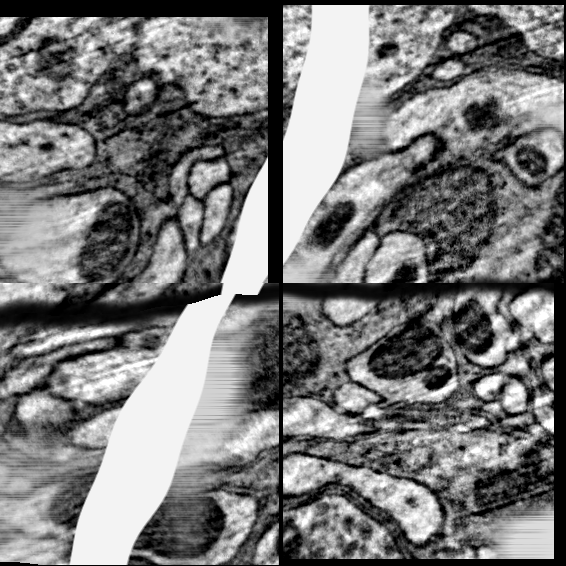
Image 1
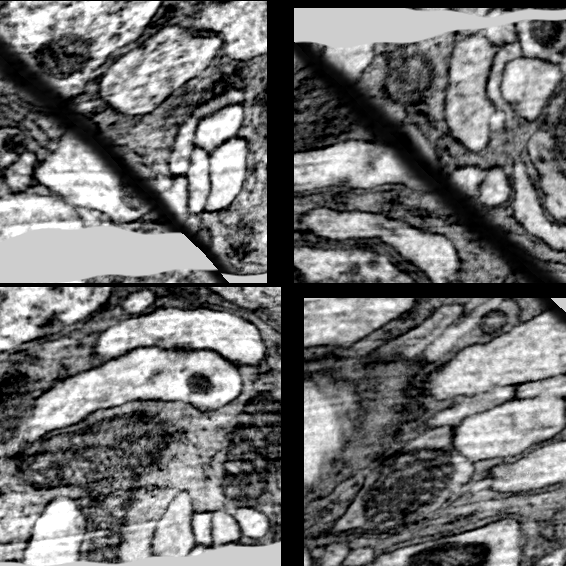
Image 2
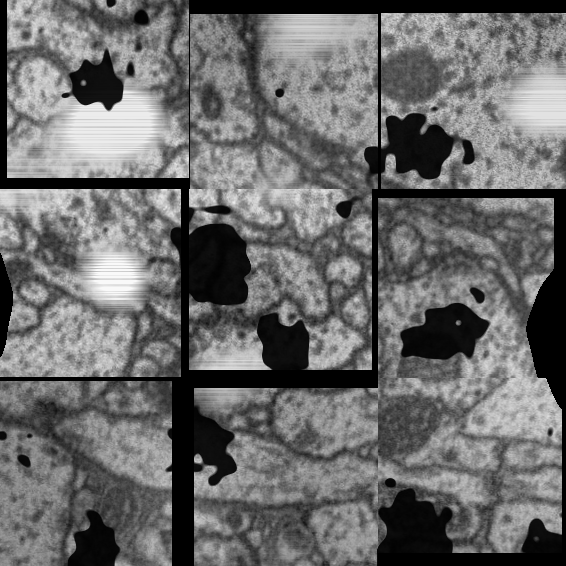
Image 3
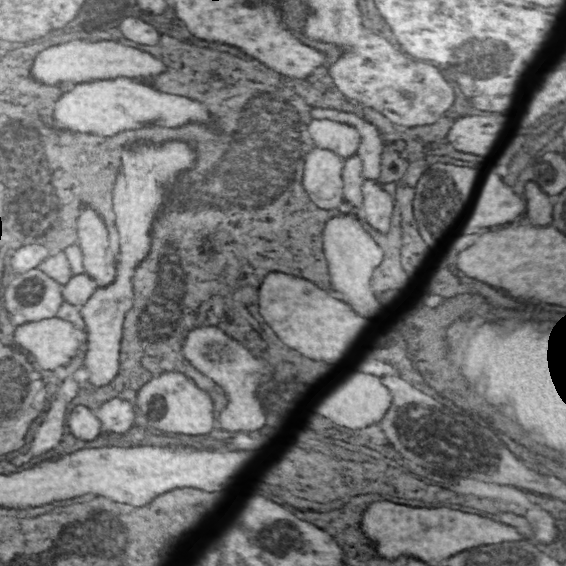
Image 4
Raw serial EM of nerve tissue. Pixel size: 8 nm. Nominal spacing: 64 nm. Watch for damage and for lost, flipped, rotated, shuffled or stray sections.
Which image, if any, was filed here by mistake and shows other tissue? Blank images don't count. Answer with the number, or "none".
3

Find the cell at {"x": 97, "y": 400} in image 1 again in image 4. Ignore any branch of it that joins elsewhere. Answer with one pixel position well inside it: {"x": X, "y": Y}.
{"x": 348, "y": 399}

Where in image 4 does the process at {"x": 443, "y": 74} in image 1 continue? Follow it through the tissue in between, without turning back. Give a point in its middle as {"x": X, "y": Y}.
{"x": 134, "y": 30}

